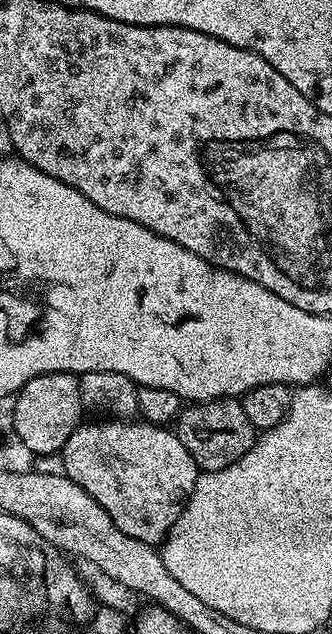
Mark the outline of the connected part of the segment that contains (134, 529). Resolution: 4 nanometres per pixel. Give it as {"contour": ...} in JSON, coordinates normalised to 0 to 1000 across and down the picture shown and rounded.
{"contour":[[[334,658],[301,666],[313,667],[253,664],[217,678],[187,713],[193,748],[211,759],[247,765],[247,771],[259,771],[259,778],[271,778],[271,784],[283,784],[283,790],[295,790],[295,797],[331,809],[331,822],[343,822],[367,841],[416,853],[491,858],[524,822],[536,822],[548,803],[566,795],[572,778],[584,778],[590,754],[608,748],[602,738],[584,721],[572,721],[560,702],[548,702],[530,688],[527,678],[503,672]]]}

